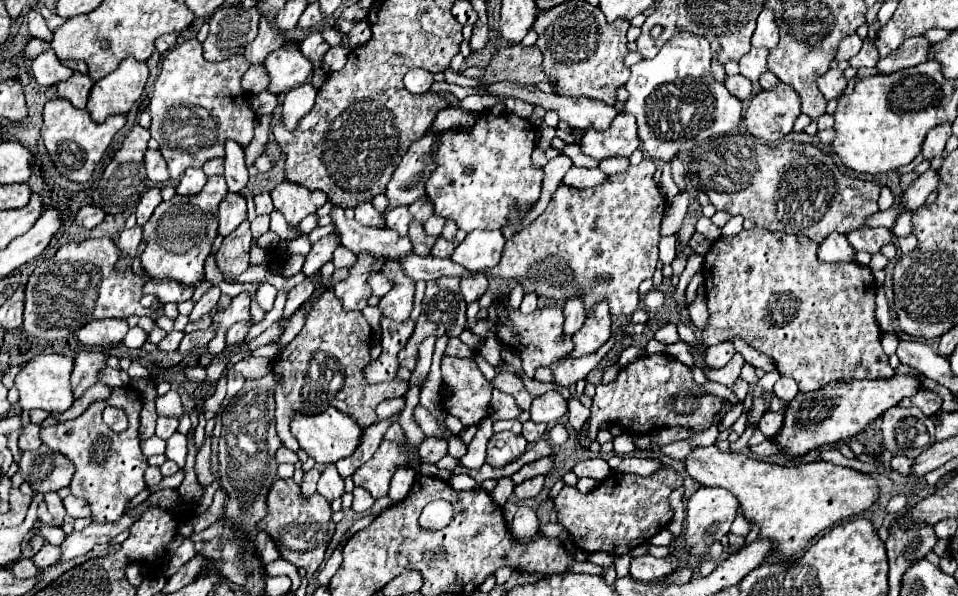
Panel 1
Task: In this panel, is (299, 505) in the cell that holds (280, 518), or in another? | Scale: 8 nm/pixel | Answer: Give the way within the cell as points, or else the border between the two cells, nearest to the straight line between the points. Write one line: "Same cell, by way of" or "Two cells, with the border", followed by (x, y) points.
Same cell, by way of (289, 509)

